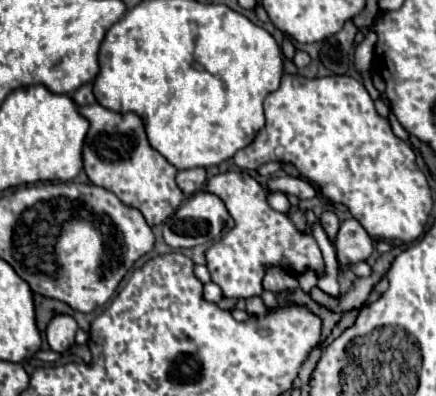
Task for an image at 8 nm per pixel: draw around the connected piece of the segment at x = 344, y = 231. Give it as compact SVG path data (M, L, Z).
M354 218L342 222L334 246L336 246L340 268L348 268L356 262L364 262L374 250L368 232Z

